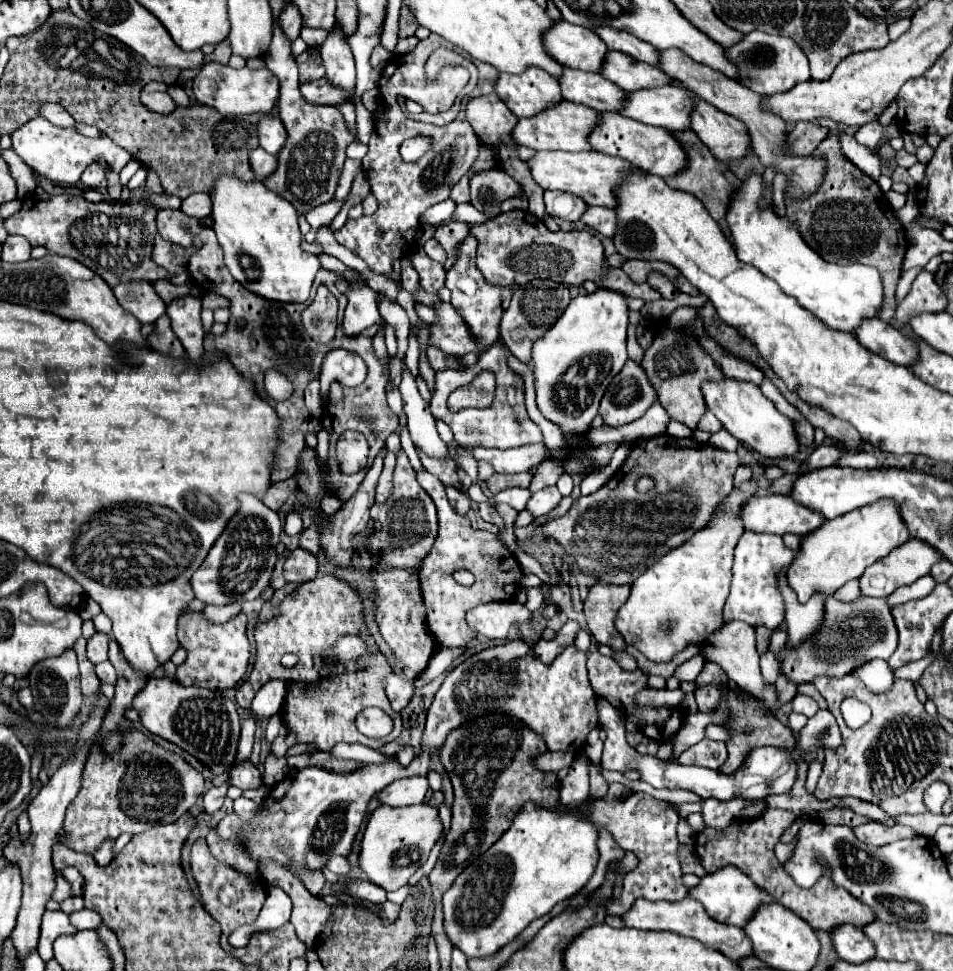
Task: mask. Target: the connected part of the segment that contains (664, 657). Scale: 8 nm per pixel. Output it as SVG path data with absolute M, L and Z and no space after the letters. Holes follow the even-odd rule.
M745 481L739 489L733 489L723 501L723 513L719 517L697 531L685 547L677 547L677 551L669 551L669 555L661 557L631 585L631 595L615 619L615 627L627 645L637 647L651 661L669 661L689 643L703 643L709 631L723 623L721 607L729 593L733 547L743 533L741 523L733 519L733 507L745 503L753 493L755 481ZM697 541L703 541L703 545Z

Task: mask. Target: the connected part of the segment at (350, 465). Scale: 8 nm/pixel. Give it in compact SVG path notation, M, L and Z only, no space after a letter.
M347 431L339 437L337 445L335 445L335 453L337 453L337 463L339 469L345 475L357 473L361 469L367 467L367 453L369 453L369 445L367 439L357 433L357 431Z

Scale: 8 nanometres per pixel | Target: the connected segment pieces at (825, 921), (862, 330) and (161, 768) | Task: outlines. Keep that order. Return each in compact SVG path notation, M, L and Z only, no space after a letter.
M765 809L757 819L736 820L729 827L719 831L715 827L705 825L703 831L699 831L695 837L695 853L707 873L717 871L717 867L723 867L723 863L733 863L735 867L745 871L745 875L749 875L751 881L761 891L771 895L773 901L797 913L813 929L829 931L829 927L837 927L841 923L853 923L855 927L863 927L865 923L871 923L873 911L869 911L869 907L865 907L847 891L833 887L833 883L829 883L829 877L825 877L821 883L813 885L811 889L801 889L793 883L793 879L789 879L789 875L785 875L781 863L773 853L773 847L779 841L783 829L787 829L795 819L797 817L791 811Z
M877 317L863 319L863 323L855 329L855 337L863 347L895 365L909 367L917 359L917 345L913 339L905 339L895 327L889 327L889 323L883 323Z
M109 639L109 661L117 669L117 685L115 701L109 707L103 727L121 727L121 731L125 731L125 747L121 747L117 759L101 759L101 755L87 757L81 775L81 789L65 813L65 835L61 839L65 847L89 855L93 855L107 839L115 839L121 833L137 835L163 823L175 823L205 791L201 773L185 759L155 745L143 733L125 723L123 711L131 707L133 693L145 685L145 675L129 665L115 639Z

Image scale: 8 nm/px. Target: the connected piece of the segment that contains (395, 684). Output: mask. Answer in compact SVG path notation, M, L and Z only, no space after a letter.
M391 675L385 681L385 693L387 693L389 701L391 701L391 707L395 711L401 711L409 703L409 699L413 697L415 687L413 687L413 683L409 683L409 681L405 681L405 679L397 677L397 675Z

